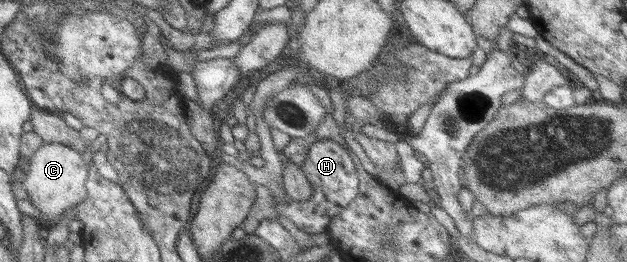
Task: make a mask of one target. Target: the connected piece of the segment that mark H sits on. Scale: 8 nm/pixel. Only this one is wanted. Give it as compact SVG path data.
M322 139L312 143L305 157L300 170L312 187L311 195L307 199L295 201L283 193L280 198L272 197L272 208L276 215L288 219L297 229L310 235L317 235L325 232L330 221L358 194L358 177L355 177L355 167L349 159L345 146L334 141Z

